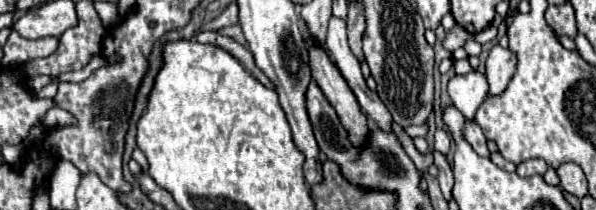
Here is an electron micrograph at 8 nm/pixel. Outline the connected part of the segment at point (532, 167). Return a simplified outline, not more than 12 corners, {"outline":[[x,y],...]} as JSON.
{"outline":[[526,160],[518,164],[518,176],[544,174],[548,164],[544,160]]}

